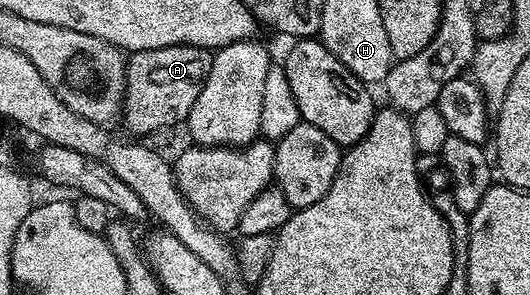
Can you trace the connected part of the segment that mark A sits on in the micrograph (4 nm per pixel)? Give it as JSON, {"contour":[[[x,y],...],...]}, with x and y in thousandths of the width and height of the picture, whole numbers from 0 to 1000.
{"contour":[[[319,153],[300,166],[262,166],[238,210],[238,308],[226,359],[238,380],[238,437],[245,451],[291,451],[349,414],[370,342],[402,183],[368,153]]]}

